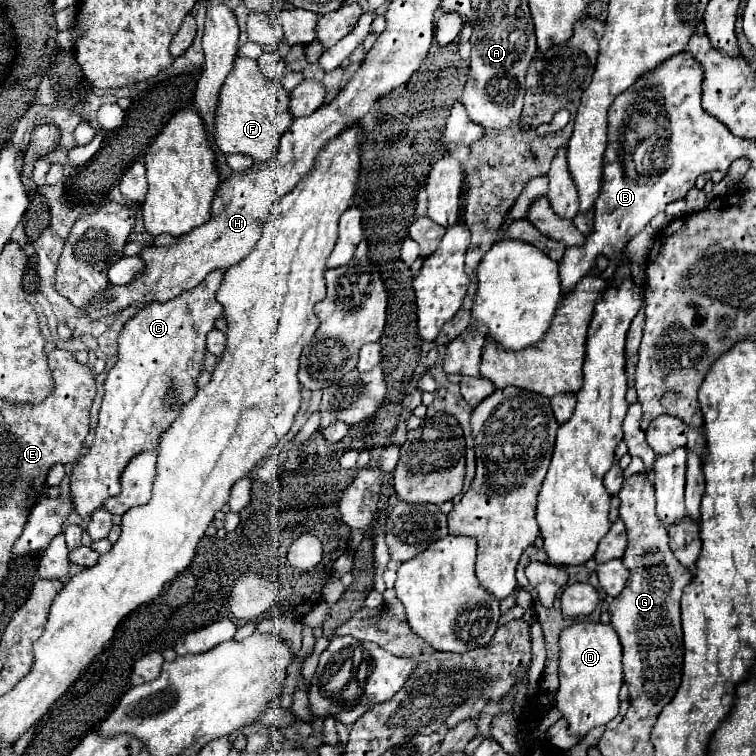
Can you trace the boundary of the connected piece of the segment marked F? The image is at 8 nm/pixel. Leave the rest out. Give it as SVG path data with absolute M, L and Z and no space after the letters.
M238 57L234 69L226 77L218 97L216 111L216 145L222 153L242 153L252 157L254 163L274 161L278 155L280 139L292 125L290 93L278 83L266 79L254 59Z

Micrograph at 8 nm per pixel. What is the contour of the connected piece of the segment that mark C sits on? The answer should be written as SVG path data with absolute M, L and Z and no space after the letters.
M212 271L198 287L190 289L188 293L182 293L176 299L164 303L158 301L148 303L148 307L144 307L136 317L132 317L124 325L118 339L118 359L114 367L108 371L108 377L104 381L104 397L98 413L94 441L88 453L74 465L70 477L74 511L78 515L90 517L108 497L118 495L118 475L126 467L126 463L138 451L154 447L158 435L162 435L162 431L174 423L182 407L196 395L196 377L204 369L202 361L206 351L206 335L214 329L216 317L222 315L222 307L216 301L216 291L222 283L222 275L224 271Z

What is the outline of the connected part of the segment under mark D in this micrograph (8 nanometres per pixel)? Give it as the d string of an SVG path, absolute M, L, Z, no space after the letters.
M578 621L564 627L560 633L558 657L560 689L556 695L556 709L564 713L568 731L584 737L594 727L608 725L618 715L618 693L622 687L622 645L610 623Z

